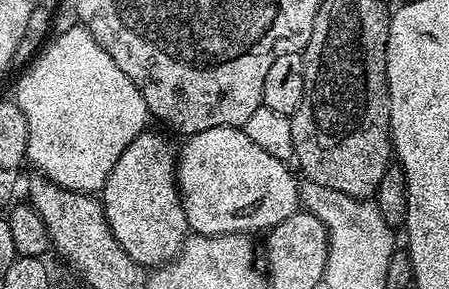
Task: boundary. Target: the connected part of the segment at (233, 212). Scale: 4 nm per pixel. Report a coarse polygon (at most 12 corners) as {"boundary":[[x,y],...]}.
{"boundary":[[245,130],[180,147],[193,234],[266,233],[300,210],[300,183]]}

